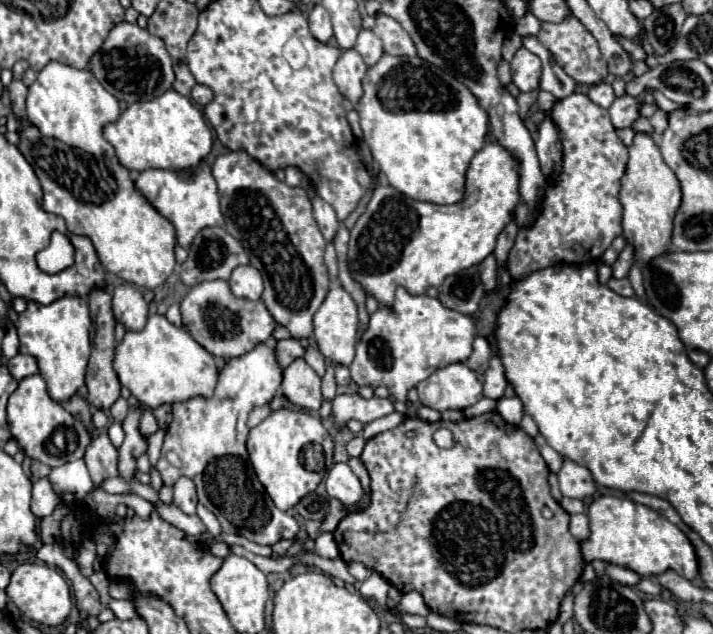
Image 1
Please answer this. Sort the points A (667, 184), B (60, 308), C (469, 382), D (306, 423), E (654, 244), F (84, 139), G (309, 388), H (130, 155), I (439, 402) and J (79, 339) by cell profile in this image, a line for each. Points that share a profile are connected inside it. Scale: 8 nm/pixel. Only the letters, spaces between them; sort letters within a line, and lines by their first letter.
A E
B J
C I
D
F
G
H

